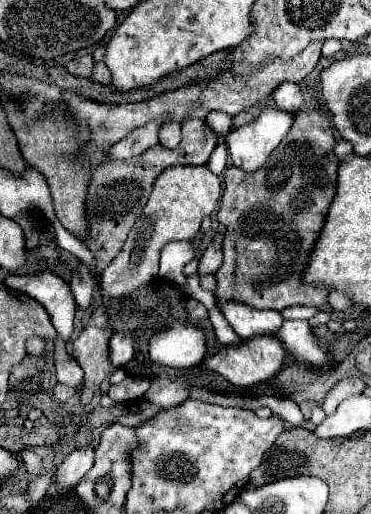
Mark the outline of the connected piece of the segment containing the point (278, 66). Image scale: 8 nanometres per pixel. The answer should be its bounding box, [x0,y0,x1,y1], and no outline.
[197,41,323,117]

